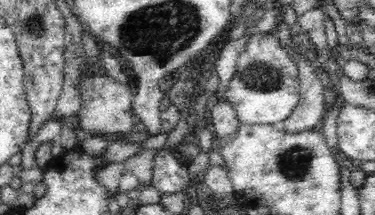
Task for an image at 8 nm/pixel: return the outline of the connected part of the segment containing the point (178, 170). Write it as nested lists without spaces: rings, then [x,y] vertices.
[[[160,149],[153,160],[152,186],[160,194],[176,194],[189,188],[188,165],[179,162],[171,151]]]

